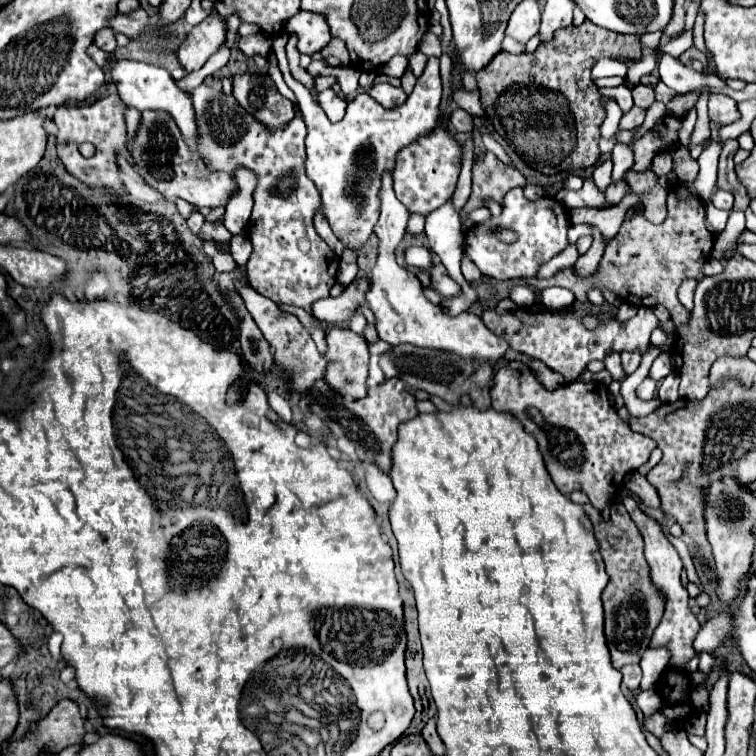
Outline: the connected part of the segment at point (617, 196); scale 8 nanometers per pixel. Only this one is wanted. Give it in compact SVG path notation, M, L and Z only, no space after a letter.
M620 180L618 184L610 184L606 188L606 206L616 206L626 196L628 190L630 188L628 188L628 184L624 180Z

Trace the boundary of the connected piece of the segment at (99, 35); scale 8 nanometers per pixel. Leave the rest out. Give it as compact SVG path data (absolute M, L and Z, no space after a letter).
M110 28L98 30L98 32L96 32L96 38L94 38L94 44L96 44L100 50L104 50L104 52L114 52L114 50L116 50L114 30L110 30Z

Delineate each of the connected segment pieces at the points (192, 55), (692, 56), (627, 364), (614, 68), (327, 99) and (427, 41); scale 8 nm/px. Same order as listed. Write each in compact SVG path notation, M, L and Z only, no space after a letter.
M208 16L202 24L194 26L188 34L182 46L178 48L176 56L180 66L190 74L194 70L200 70L204 62L218 50L218 46L224 42L226 30L220 16Z
M692 46L686 52L684 52L680 57L679 60L684 65L690 65L693 60L700 60L702 64L704 64L704 68L710 68L710 72L712 74L716 74L716 66L708 60L708 56L704 54L704 52L699 51L696 47Z
M634 350L634 352L622 352L620 356L622 356L622 366L624 366L626 374L632 374L638 368L640 358L642 358L642 354L638 350Z
M600 58L592 68L594 78L600 78L600 76L622 76L624 78L626 72L628 72L628 68L622 62L616 62L610 58Z
M328 88L324 92L318 92L318 104L322 106L330 122L340 122L346 114L348 98L340 98L332 88Z
M426 32L420 46L418 46L420 52L424 52L426 56L434 56L434 58L440 58L442 56L442 48L440 48L440 42L438 38L432 34L432 32Z

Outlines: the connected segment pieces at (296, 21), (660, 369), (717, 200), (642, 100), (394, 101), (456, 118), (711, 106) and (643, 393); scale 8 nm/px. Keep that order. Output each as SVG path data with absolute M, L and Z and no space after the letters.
M300 10L296 16L292 16L286 22L286 28L298 36L298 42L296 42L298 52L308 54L308 56L320 52L332 38L328 34L326 20L320 18L318 14L304 12L304 10Z
M664 352L664 354L660 354L660 356L654 360L654 364L652 364L652 368L650 368L650 376L656 378L656 380L662 380L662 378L666 378L670 372L672 372L672 356Z
M716 190L712 196L712 204L720 210L732 210L734 206L734 194L726 192L726 190Z
M637 85L631 89L632 96L634 96L634 104L640 108L650 108L655 102L654 90L650 86Z
M376 84L376 86L370 86L368 90L368 96L376 102L380 102L382 106L386 108L392 108L392 106L400 106L404 100L406 100L406 94L402 88L394 88L390 84Z
M456 108L452 112L452 128L456 132L470 132L472 130L472 118L470 118L470 114L466 110L462 110L462 108Z
M710 94L708 98L708 116L716 124L732 124L740 118L738 106L730 96Z
M646 376L644 382L636 388L636 394L638 394L638 398L642 398L642 400L652 400L652 398L654 398L654 392L656 392L656 382L654 382L650 376Z

